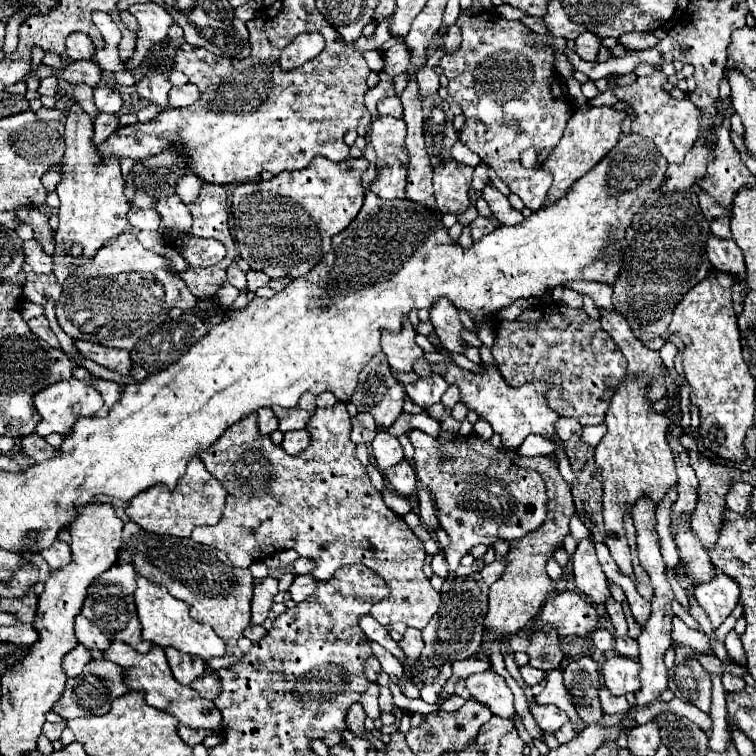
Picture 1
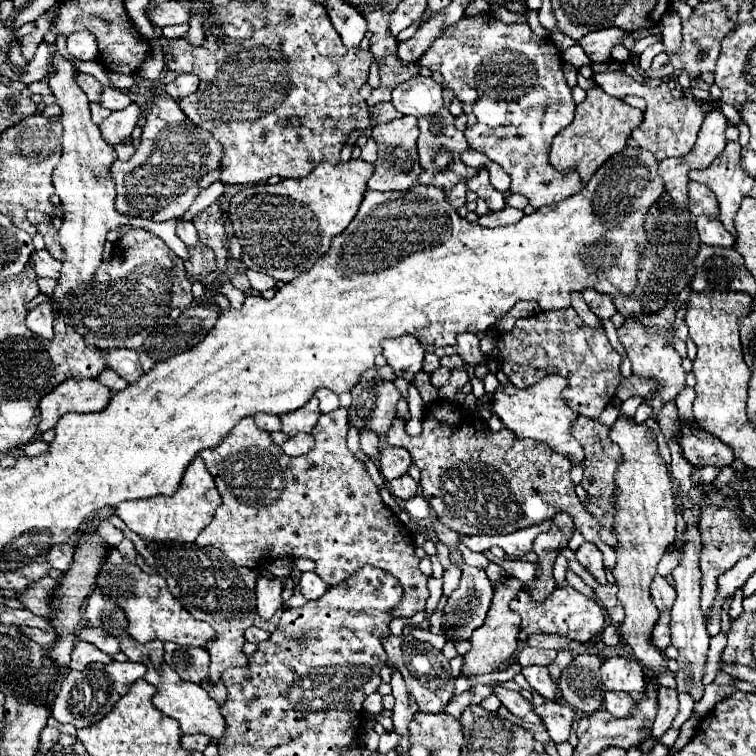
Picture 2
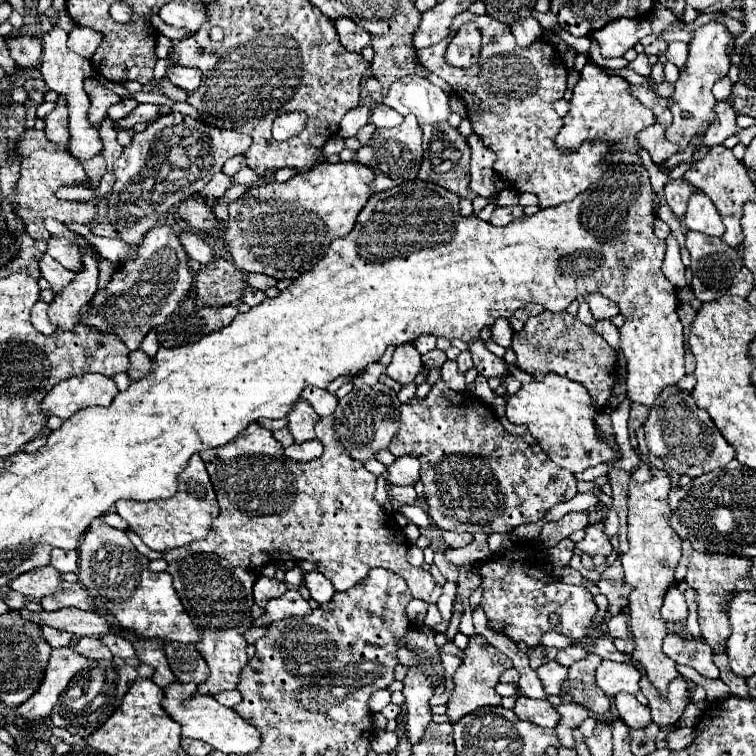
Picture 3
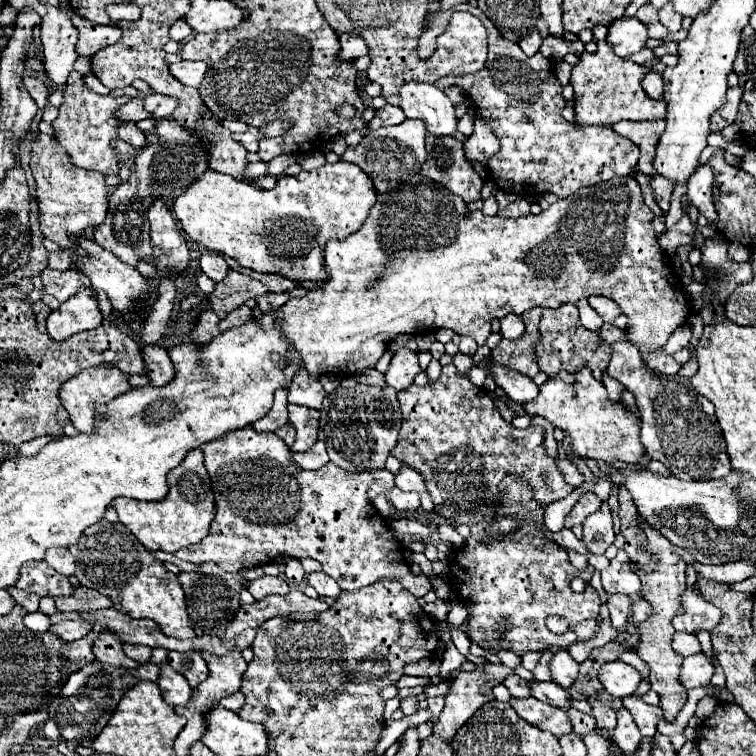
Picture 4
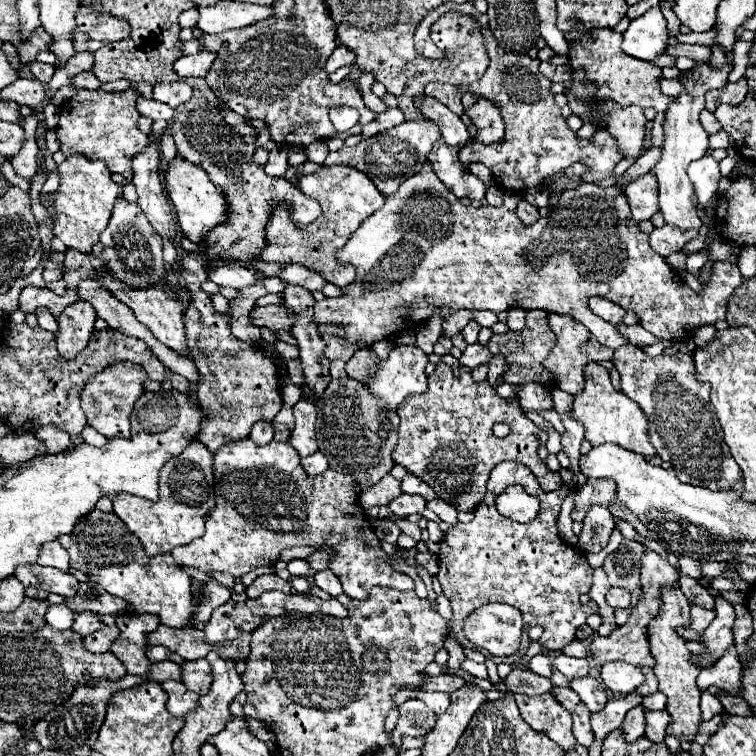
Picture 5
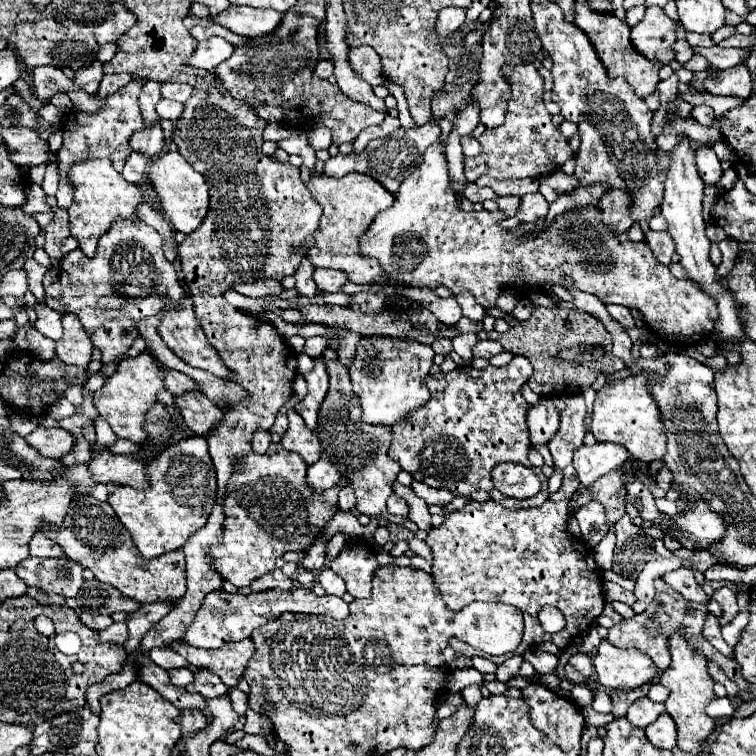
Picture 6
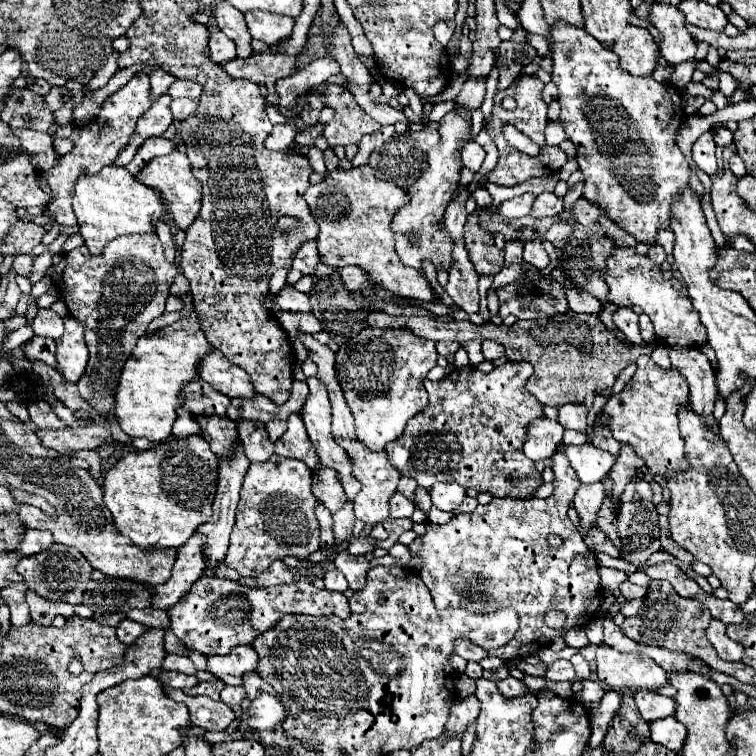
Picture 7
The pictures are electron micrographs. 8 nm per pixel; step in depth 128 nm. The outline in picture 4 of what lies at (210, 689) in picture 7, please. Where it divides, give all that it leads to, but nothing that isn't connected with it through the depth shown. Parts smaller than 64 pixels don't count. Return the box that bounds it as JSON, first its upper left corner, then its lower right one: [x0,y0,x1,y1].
[168,652,208,688]

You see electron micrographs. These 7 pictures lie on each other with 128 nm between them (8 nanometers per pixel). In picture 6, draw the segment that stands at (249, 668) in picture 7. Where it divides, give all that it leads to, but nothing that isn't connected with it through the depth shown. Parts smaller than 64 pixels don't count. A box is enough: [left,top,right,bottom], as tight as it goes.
[170,638,254,688]

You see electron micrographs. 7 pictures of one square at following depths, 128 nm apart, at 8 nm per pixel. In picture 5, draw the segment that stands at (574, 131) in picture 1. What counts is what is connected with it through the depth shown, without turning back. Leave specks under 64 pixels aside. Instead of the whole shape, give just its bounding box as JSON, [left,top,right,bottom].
[568,28,674,112]

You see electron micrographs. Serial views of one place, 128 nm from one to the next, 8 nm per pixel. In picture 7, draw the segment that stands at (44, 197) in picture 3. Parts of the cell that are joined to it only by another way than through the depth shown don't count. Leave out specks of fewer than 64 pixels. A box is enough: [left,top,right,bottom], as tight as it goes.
[74,166,168,256]

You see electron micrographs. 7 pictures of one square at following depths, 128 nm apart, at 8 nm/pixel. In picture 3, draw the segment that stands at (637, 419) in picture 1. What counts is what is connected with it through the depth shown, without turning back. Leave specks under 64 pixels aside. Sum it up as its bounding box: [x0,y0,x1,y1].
[622,456,682,696]

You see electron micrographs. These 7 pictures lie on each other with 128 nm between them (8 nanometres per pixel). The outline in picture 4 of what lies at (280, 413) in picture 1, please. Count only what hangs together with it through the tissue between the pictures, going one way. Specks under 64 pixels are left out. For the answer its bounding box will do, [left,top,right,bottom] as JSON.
[288,404,320,452]

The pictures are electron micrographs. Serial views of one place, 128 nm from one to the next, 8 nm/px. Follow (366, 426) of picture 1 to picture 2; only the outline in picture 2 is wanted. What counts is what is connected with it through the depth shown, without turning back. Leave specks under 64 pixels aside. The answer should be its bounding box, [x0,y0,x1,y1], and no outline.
[360,432,378,460]

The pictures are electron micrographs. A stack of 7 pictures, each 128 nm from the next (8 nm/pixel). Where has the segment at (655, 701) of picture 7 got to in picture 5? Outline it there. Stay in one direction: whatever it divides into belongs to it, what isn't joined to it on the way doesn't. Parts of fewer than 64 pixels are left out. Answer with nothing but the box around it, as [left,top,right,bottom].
[620,706,644,740]

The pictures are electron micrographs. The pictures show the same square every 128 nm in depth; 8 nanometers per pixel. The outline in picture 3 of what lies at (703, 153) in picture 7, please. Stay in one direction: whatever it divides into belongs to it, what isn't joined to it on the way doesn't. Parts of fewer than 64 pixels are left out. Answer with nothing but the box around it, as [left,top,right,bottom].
[682,192,724,236]

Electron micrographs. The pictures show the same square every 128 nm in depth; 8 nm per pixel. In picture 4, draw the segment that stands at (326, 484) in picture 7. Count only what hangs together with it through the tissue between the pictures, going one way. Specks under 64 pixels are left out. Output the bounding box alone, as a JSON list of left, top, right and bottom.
[292,440,328,470]

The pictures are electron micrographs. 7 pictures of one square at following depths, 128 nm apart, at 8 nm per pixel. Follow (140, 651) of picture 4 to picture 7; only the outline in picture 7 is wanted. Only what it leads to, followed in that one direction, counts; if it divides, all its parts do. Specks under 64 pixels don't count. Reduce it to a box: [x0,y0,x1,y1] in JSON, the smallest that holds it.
[162,654,196,674]

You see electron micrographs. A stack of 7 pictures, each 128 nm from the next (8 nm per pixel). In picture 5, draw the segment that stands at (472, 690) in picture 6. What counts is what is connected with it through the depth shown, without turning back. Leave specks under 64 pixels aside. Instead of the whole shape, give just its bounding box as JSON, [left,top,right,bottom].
[443,637,466,668]

